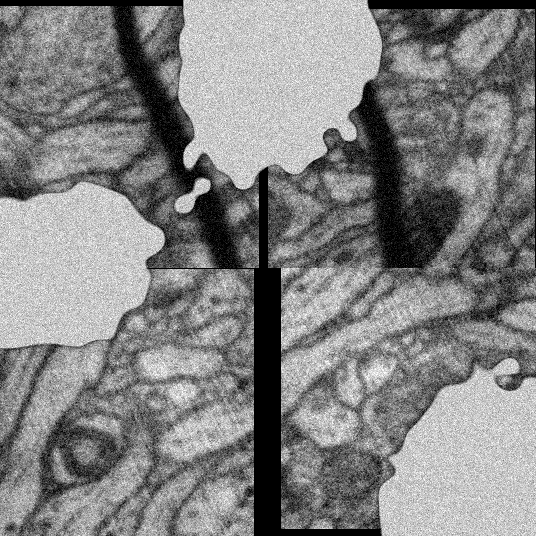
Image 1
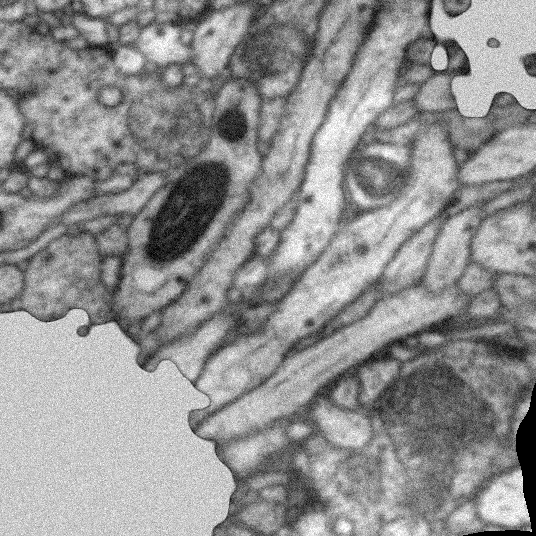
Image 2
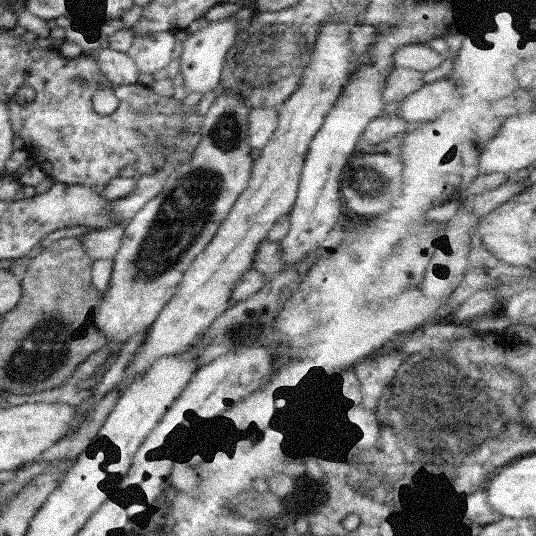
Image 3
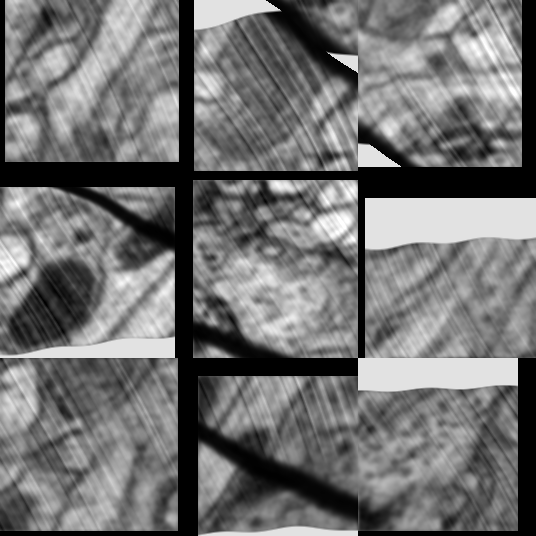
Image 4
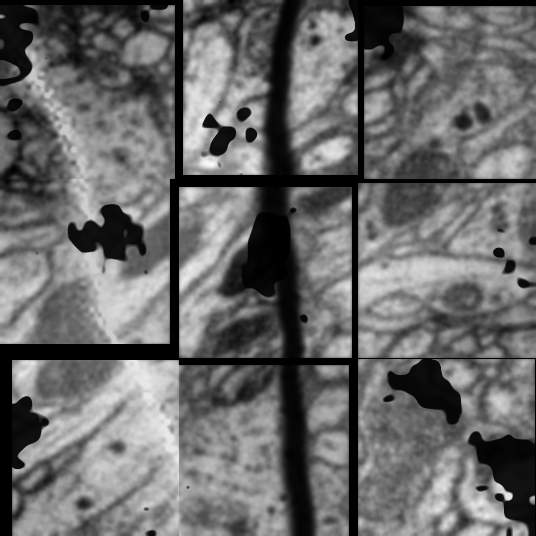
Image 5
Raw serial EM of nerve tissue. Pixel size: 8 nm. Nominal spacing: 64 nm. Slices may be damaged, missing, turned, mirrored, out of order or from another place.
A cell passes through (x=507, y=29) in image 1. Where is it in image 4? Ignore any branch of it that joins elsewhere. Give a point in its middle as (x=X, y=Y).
(x=19, y=404)

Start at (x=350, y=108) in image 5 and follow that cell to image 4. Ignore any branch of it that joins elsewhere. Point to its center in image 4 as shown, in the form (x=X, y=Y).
(x=57, y=59)

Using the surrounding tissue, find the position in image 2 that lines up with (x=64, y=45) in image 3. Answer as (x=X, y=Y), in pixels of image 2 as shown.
(x=69, y=37)

